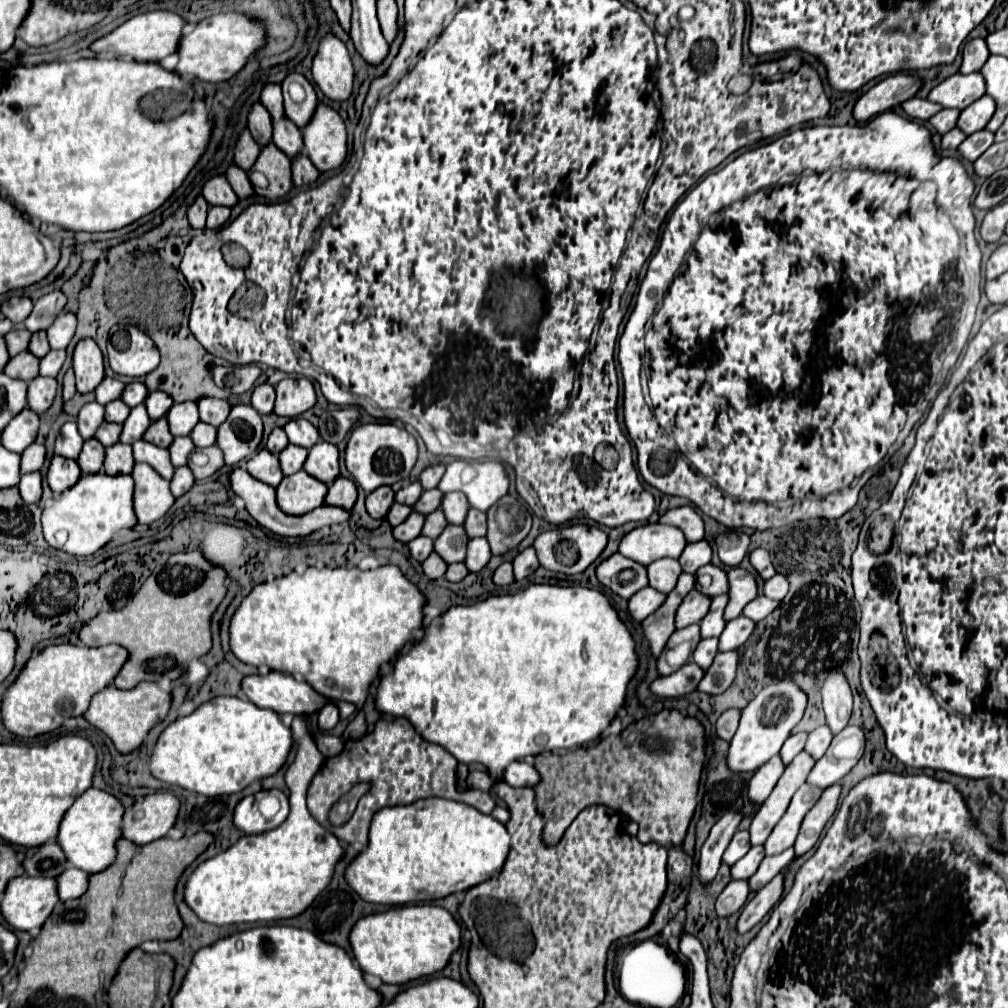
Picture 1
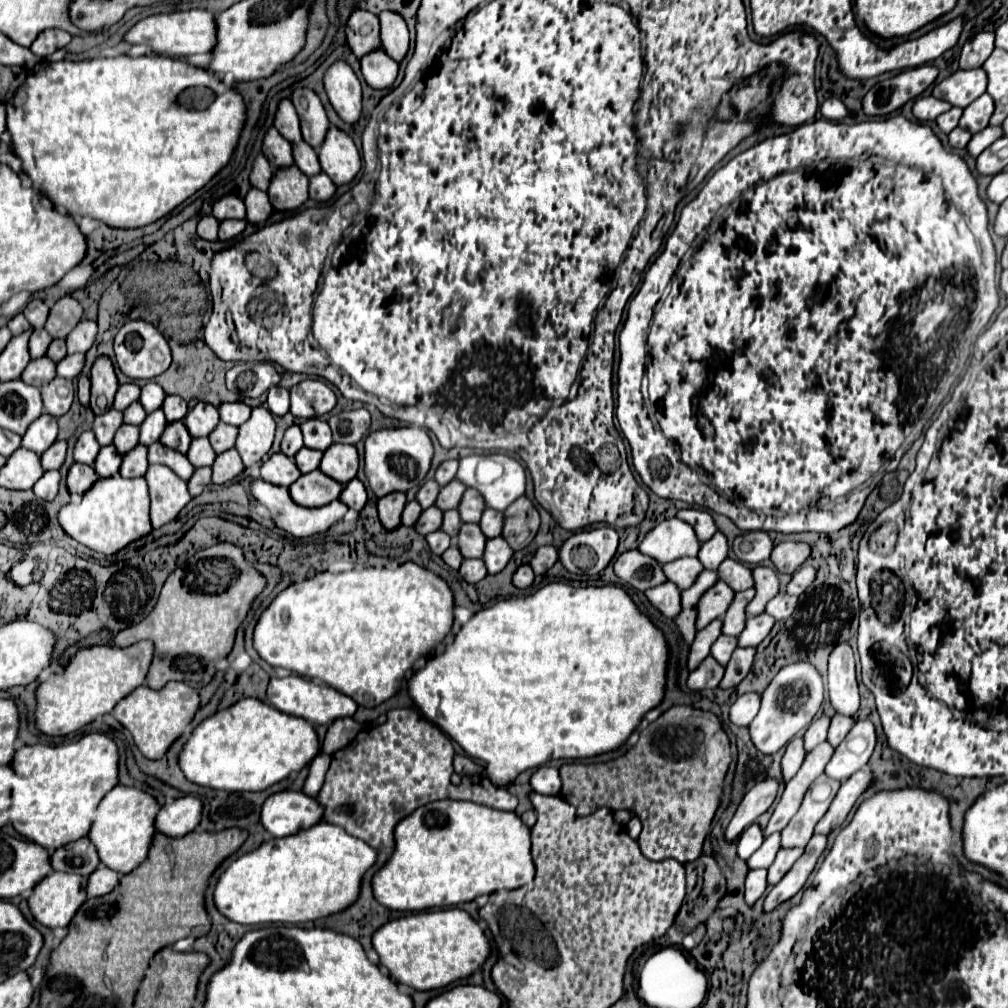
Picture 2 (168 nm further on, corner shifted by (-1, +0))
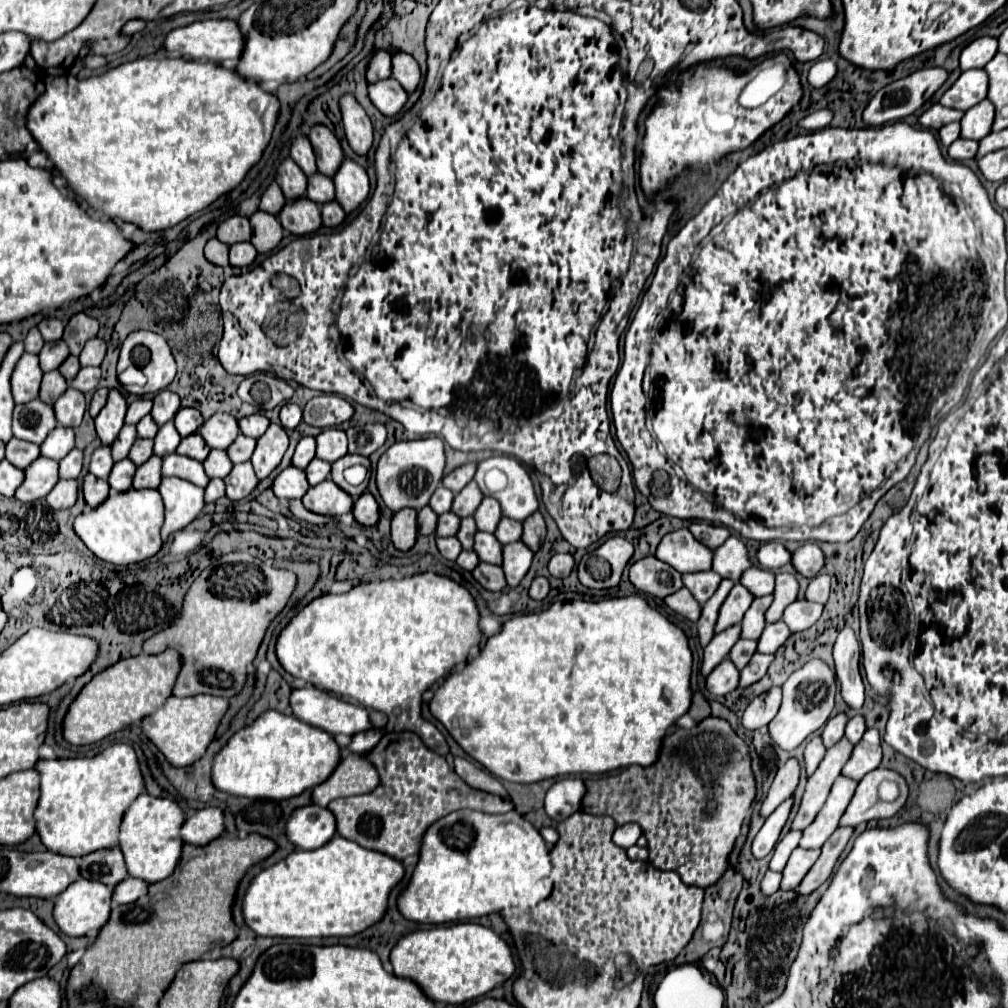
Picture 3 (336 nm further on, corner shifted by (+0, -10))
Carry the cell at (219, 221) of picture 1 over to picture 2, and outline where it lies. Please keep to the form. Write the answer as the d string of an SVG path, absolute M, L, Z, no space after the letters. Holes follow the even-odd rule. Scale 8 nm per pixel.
M225 220L225 222L221 222L221 226L219 226L219 240L221 240L221 242L233 240L233 238L237 238L245 228L247 228L247 222L245 222L245 220Z

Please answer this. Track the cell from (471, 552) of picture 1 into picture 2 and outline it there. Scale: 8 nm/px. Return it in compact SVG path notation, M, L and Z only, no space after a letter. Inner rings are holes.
M503 536L487 540L487 548L485 548L483 560L487 564L489 574L499 574L507 566L507 562L511 560L511 556L513 556L513 550L507 544L507 540L503 540Z

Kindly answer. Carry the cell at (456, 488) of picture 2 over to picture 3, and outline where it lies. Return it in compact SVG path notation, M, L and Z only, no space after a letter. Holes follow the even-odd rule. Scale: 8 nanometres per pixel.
M474 482L466 484L456 496L454 496L454 502L452 502L452 510L456 516L464 518L464 516L472 516L478 508L478 502L482 498L482 492L478 490L478 486Z

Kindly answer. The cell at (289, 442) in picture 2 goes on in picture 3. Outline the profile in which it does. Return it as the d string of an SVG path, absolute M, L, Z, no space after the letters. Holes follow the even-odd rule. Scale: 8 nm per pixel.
M304 436L300 438L300 442L296 444L296 450L294 450L294 456L292 456L292 464L296 468L306 468L308 462L314 458L314 440L310 436Z

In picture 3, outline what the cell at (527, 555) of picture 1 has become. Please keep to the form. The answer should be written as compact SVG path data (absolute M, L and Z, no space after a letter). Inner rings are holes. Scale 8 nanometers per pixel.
M554 554L548 562L548 572L554 578L566 578L574 568L572 554Z

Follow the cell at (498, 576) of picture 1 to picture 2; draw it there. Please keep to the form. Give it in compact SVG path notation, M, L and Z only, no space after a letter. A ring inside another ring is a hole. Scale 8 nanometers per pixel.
M529 564L519 566L519 570L517 570L515 576L513 576L513 584L515 584L517 588L529 588L529 586L533 584L533 580L535 580L535 574L533 574L533 570L531 570Z

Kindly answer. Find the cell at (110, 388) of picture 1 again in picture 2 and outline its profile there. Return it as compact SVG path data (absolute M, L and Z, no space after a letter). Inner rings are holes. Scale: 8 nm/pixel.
M121 384L119 390L117 390L117 396L115 396L113 408L123 412L129 404L137 402L139 396L141 396L141 386L137 386L137 384Z

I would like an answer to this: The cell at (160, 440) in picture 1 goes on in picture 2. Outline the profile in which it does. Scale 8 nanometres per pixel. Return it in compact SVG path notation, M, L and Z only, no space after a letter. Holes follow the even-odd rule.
M171 422L167 424L163 436L161 436L161 442L167 446L167 448L173 448L177 452L183 452L187 454L187 448L191 444L193 436L187 432L187 426L183 422Z

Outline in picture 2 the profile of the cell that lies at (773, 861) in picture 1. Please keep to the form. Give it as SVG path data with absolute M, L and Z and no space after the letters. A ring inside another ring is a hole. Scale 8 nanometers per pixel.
M781 848L775 862L769 868L769 884L775 886L795 864L795 860L799 860L799 856L805 852L805 848Z

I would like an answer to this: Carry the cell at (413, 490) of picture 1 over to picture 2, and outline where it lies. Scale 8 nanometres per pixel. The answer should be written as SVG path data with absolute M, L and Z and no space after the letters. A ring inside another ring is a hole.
M435 480L425 482L425 484L421 486L421 490L417 492L417 500L419 500L419 504L421 504L423 508L433 506L435 500L437 500L437 496L439 496L439 490L441 490L441 486L439 486Z

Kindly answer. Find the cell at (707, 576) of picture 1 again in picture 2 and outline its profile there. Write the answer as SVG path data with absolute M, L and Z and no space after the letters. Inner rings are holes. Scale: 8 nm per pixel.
M727 558L721 566L719 566L719 578L725 580L727 584L731 584L735 588L735 592L743 590L743 588L751 588L751 568L745 566L739 560Z

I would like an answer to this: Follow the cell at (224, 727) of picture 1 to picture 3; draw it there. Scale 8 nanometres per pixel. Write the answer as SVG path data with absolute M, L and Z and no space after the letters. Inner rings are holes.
M266 710L216 752L210 780L216 790L232 796L284 800L322 784L334 772L338 758L338 744L328 732L308 726L294 716Z

